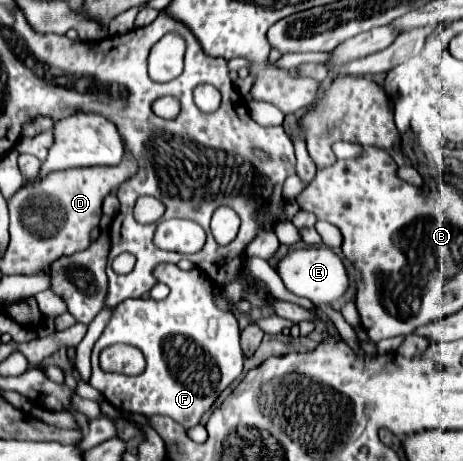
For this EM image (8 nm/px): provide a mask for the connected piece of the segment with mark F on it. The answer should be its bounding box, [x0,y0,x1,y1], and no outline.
[89,264,245,428]

